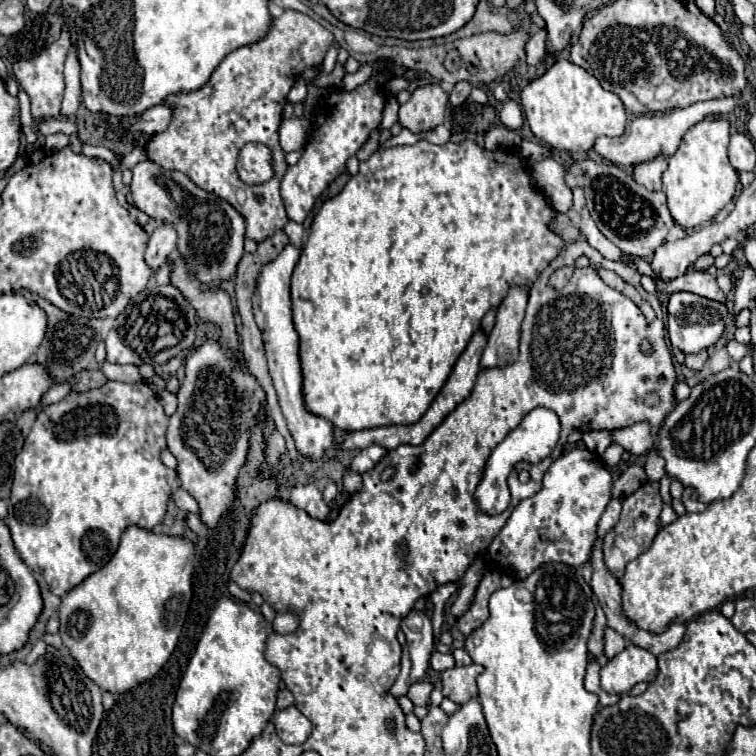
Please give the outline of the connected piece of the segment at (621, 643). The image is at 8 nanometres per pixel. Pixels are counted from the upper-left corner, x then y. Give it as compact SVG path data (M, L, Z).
M606 627L606 629L604 629L604 655L606 655L606 659L608 659L608 661L614 659L624 647L626 647L624 637L622 637L620 633L616 633L614 629Z

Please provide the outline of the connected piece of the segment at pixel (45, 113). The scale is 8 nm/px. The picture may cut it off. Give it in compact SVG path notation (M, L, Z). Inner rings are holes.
M62 31L60 39L54 41L50 47L46 47L38 57L32 59L22 59L14 63L14 77L20 83L20 87L28 93L30 103L32 103L32 117L36 121L40 119L50 119L50 117L60 117L60 103L64 95L64 57L70 49L70 33Z

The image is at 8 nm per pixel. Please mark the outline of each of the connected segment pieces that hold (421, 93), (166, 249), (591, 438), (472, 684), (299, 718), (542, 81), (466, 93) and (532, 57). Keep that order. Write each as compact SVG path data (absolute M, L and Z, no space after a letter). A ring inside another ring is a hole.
M428 85L416 89L410 101L400 107L398 123L412 133L432 131L444 121L446 103L448 95L442 91L440 85Z
M160 225L158 229L154 229L150 241L148 241L148 249L146 249L146 263L148 267L156 273L160 269L160 265L166 261L166 257L176 249L176 231L170 225Z
M607 430L586 431L582 437L586 447L597 456L603 455L608 445L612 443L610 432Z
M472 663L468 667L454 667L442 673L442 693L458 705L464 705L470 697L478 695L476 677L484 671L484 667Z
M296 707L276 711L274 725L280 739L288 745L302 745L312 731L312 723Z
M556 59L542 77L526 85L520 105L534 137L556 151L568 153L590 151L598 137L620 137L628 121L620 97L604 91L590 73L568 59Z
M468 81L456 83L454 89L452 89L452 93L450 93L450 103L452 105L462 105L470 97L470 91L472 91L472 85Z
M538 31L534 35L530 35L528 39L528 47L526 47L526 63L528 65L538 65L546 53L546 33L544 31Z

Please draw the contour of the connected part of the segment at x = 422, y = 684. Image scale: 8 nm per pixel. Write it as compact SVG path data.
M418 681L408 689L408 699L414 705L428 705L428 697L432 693L432 683L428 681Z

